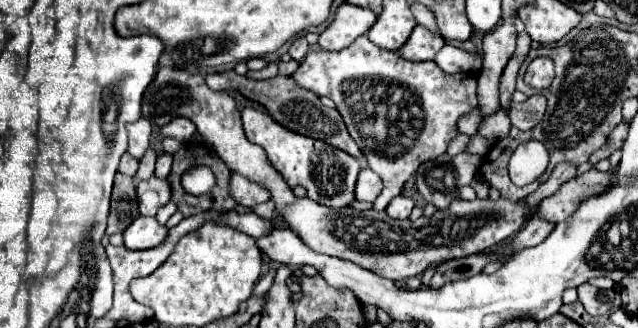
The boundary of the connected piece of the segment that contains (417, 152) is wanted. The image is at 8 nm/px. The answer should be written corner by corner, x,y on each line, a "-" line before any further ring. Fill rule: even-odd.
367,35
355,39
355,43
343,51
309,51
309,55
305,55
305,59
299,63
299,69
295,71
293,79
313,91
319,97
329,97
335,101
349,135
353,137
353,141
357,143
357,147
361,149
361,153
365,155
369,167
383,179
383,191
377,197
377,201
373,203
375,209
385,209
389,205
389,201
397,195
401,195
405,183
413,177
413,173
417,171
417,167
423,161
429,161
433,157
441,157
447,151
447,145
453,137
457,137
455,125
457,119
465,113
471,113
477,107
477,79
475,75
469,73
455,73
449,75
445,71
441,71
437,67
435,61
421,61
421,63
413,63
407,59
401,59
397,53
387,51
377,47
375,43
369,41
-
365,79
373,79
373,83
383,83
383,97
385,97
385,113
379,115
357,115
359,111
355,109
355,105
351,107
347,97
349,97
349,87
351,85
361,85

